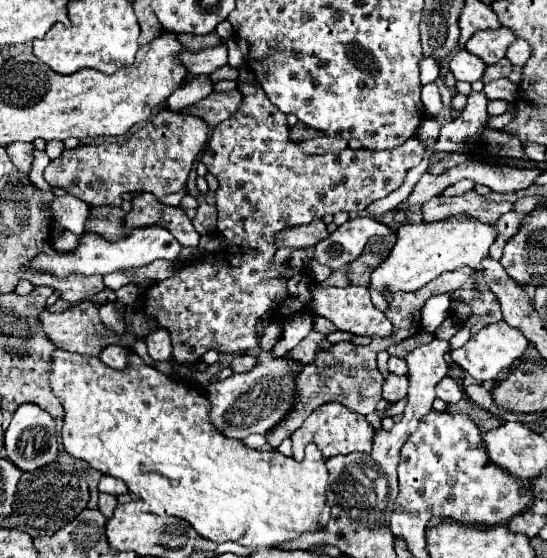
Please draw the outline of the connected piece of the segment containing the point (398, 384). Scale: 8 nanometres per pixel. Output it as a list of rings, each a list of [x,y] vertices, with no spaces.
[[[388,373],[386,381],[384,381],[384,391],[382,391],[382,397],[388,401],[388,403],[396,403],[400,401],[404,395],[406,395],[406,377],[404,375],[394,375],[394,373]]]

